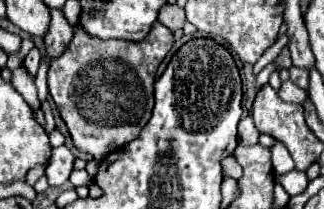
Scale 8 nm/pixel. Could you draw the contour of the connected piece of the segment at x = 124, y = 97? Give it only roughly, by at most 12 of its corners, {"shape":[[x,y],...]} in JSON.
{"shape":[[74,27],[48,89],[80,153],[102,161],[152,115],[172,43]]}

